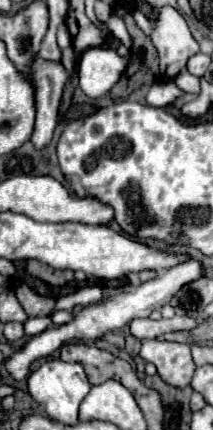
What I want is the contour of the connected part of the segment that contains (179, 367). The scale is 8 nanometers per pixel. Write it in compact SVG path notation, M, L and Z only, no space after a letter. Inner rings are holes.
M144 339L140 357L146 359L148 363L154 363L158 369L158 375L166 383L174 387L190 385L190 379L196 369L190 357L190 345L158 341L158 339Z

